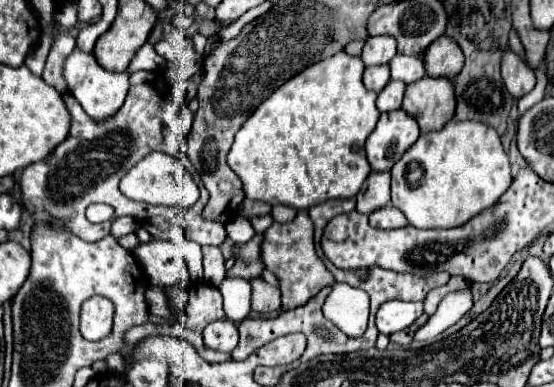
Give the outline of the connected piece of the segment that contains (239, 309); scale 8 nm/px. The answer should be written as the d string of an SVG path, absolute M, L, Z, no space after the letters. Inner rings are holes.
M224 278L218 286L224 296L224 312L232 322L242 322L250 314L250 282L242 278Z

